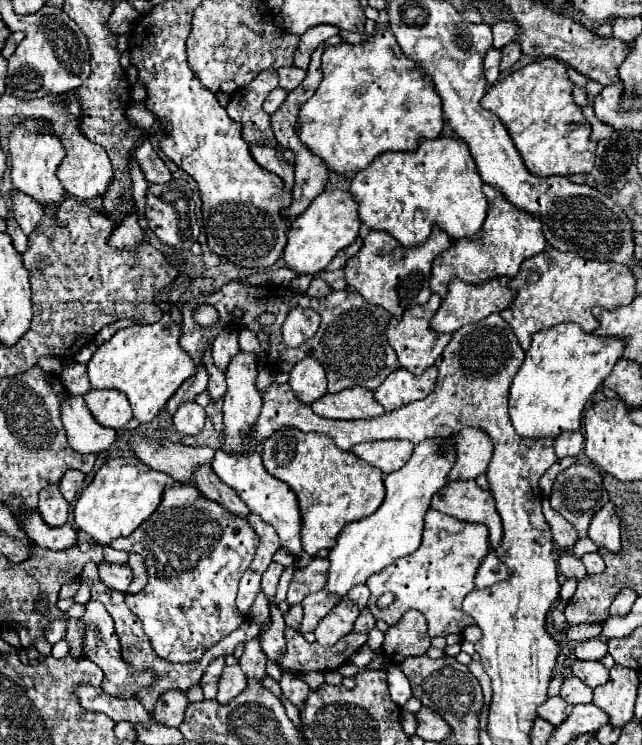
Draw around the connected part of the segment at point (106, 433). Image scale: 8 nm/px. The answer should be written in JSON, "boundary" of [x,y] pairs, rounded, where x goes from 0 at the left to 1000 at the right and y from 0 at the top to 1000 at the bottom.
{"boundary":[[[104,529],[95,545],[95,561],[111,601],[117,601],[123,609],[154,609],[167,604],[179,591],[179,580],[173,574],[160,574],[142,558],[139,548],[129,540],[129,532]]]}

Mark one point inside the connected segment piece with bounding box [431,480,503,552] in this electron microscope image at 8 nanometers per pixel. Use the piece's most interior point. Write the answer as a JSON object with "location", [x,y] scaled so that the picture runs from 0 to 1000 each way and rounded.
{"location":[723,671]}

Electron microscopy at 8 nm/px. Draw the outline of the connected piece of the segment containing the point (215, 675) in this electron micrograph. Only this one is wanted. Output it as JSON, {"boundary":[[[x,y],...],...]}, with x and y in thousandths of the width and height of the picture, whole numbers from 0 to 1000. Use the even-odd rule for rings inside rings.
{"boundary":[[[344,881],[335,883],[335,886],[322,894],[322,899],[319,899],[319,905],[316,905],[316,913],[313,913],[313,923],[316,923],[316,929],[319,929],[319,937],[335,937],[335,932],[338,932],[338,915],[341,915],[341,910],[344,910],[347,897],[350,897],[350,886],[347,886]]]}

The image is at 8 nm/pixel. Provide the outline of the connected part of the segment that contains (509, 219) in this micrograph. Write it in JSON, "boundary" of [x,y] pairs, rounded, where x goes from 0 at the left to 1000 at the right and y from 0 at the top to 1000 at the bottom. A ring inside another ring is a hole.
{"boundary":[[[762,247],[752,250],[752,258],[762,266],[762,287],[752,306],[734,319],[706,322],[696,338],[684,341],[674,349],[671,389],[684,397],[696,395],[696,381],[702,373],[718,373],[724,379],[752,379],[771,370],[802,370],[815,349],[840,341],[849,333],[843,295],[833,287],[808,282],[774,252]]]}

